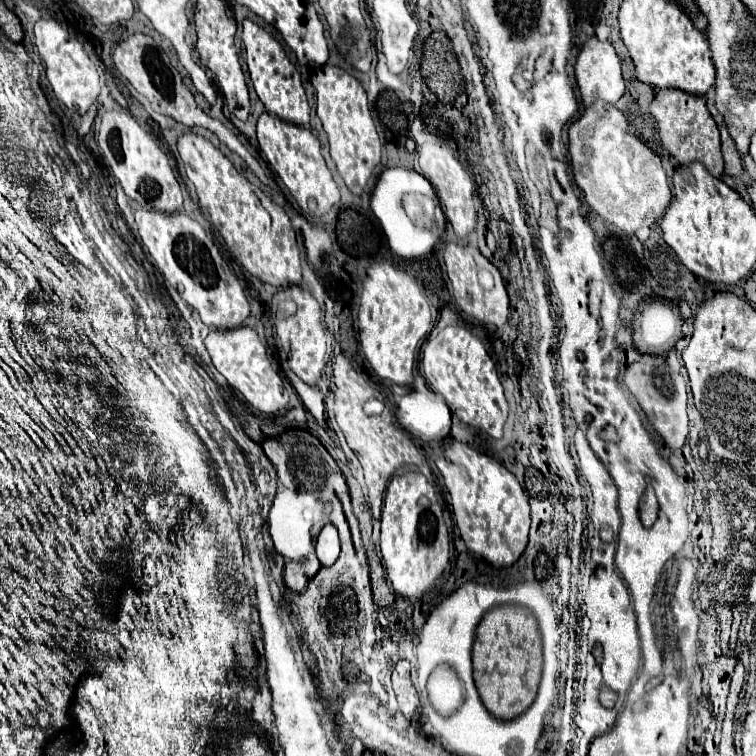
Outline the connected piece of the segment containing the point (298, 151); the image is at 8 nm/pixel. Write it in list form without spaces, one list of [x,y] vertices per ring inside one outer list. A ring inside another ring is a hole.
[[[265,112],[257,120],[257,140],[267,162],[279,174],[283,184],[289,188],[289,192],[305,212],[311,206],[311,216],[323,216],[331,210],[333,204],[339,202],[339,188],[321,156],[321,144],[313,136],[313,132],[303,126],[283,122],[281,118]]]

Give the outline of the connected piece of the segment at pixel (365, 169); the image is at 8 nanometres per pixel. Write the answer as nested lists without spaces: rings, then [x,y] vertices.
[[[329,64],[321,66],[313,74],[311,84],[315,86],[315,92],[317,92],[317,116],[329,136],[331,158],[335,160],[337,170],[343,176],[347,188],[353,194],[361,194],[375,166],[380,163],[382,148],[369,106],[367,106],[367,94],[357,78]]]

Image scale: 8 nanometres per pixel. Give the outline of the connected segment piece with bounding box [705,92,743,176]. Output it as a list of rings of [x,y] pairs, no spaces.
[[[707,92],[705,98],[707,98],[707,110],[711,112],[711,116],[715,118],[717,126],[721,130],[721,150],[723,150],[723,158],[725,158],[725,174],[729,174],[729,176],[741,176],[741,172],[743,172],[741,156],[739,156],[737,148],[735,148],[733,138],[727,132],[727,126],[723,122],[723,116],[715,108],[715,92]]]

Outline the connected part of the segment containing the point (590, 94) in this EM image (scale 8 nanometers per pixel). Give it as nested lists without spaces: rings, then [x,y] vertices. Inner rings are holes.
[[[595,36],[583,44],[577,56],[575,78],[583,106],[591,106],[597,98],[615,104],[625,92],[621,60],[615,48],[609,42],[599,42]]]

